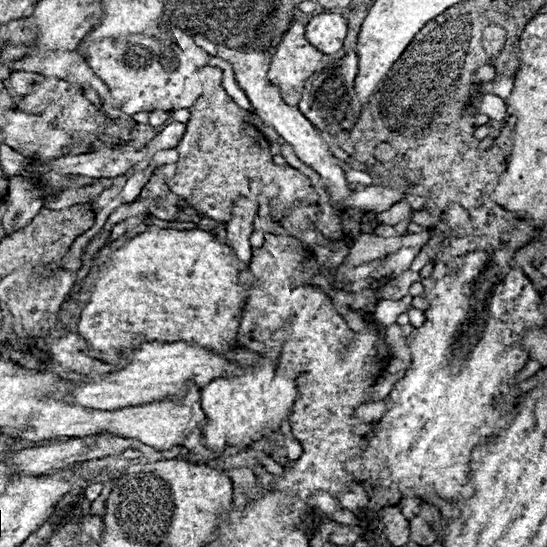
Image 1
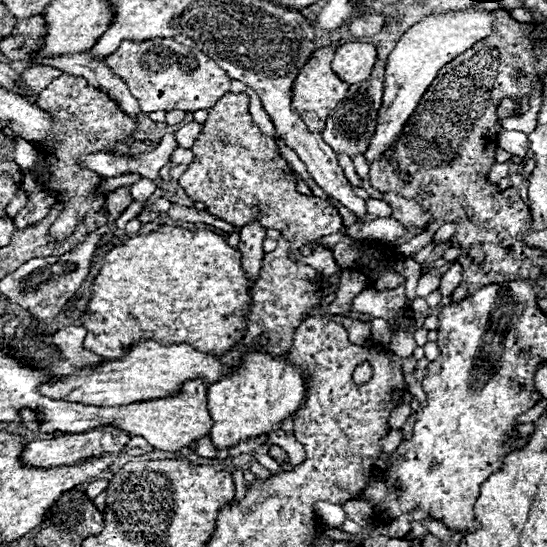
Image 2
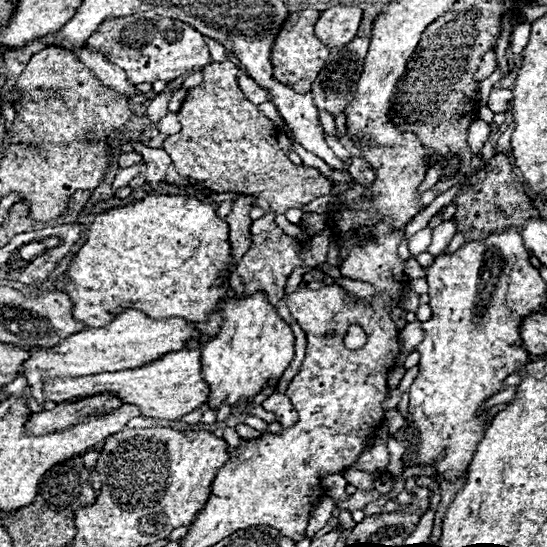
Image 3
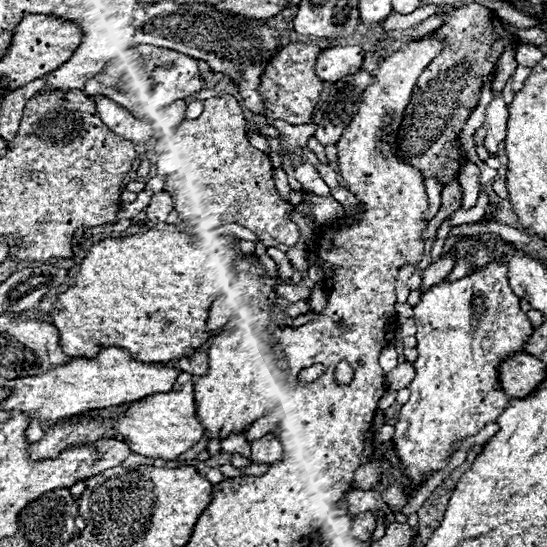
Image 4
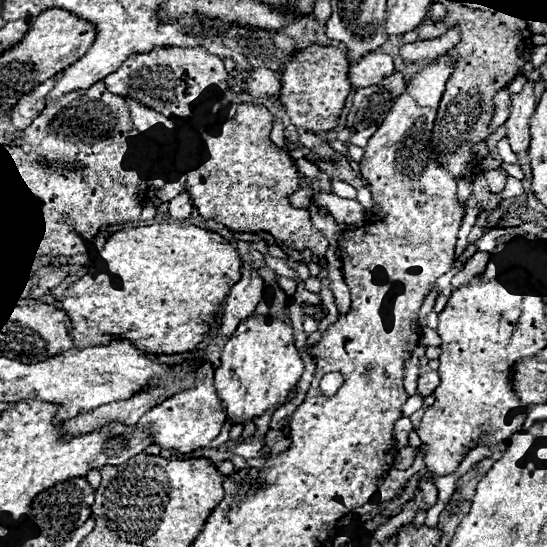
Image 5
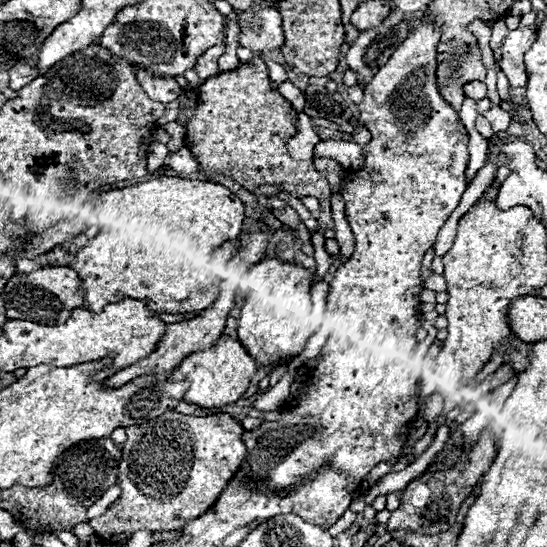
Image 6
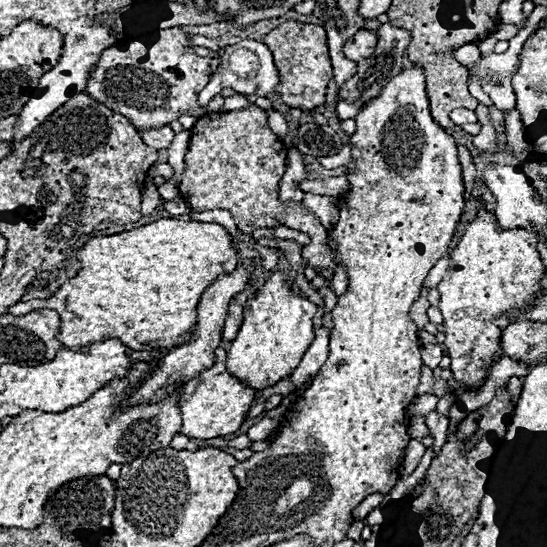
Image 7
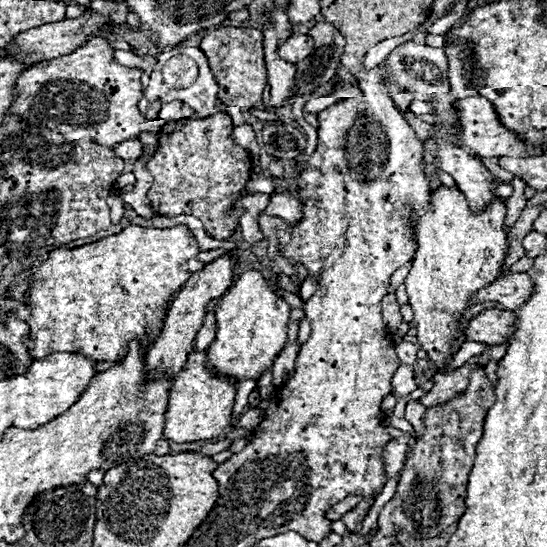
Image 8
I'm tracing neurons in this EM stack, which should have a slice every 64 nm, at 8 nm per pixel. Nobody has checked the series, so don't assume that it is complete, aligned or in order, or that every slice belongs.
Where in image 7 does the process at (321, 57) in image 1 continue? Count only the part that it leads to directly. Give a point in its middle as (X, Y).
(300, 51)

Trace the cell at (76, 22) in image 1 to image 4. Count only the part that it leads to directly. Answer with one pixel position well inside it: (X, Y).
(41, 44)

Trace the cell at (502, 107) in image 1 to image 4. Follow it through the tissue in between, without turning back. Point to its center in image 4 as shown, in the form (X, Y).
(497, 117)

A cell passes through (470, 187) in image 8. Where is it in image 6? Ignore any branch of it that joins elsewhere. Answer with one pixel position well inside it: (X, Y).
(528, 185)

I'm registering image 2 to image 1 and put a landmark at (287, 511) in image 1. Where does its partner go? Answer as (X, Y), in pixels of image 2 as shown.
(288, 516)

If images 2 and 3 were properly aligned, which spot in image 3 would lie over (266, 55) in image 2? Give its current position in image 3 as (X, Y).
(249, 22)

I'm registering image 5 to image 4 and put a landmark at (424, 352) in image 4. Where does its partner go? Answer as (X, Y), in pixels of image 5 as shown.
(449, 360)

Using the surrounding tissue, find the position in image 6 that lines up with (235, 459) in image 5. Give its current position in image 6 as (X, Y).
(261, 415)

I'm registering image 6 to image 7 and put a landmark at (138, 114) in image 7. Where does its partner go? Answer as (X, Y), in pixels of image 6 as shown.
(147, 70)

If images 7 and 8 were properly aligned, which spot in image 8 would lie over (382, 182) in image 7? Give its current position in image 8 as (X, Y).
(350, 179)

